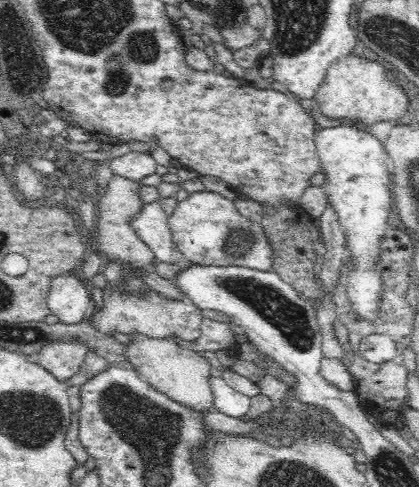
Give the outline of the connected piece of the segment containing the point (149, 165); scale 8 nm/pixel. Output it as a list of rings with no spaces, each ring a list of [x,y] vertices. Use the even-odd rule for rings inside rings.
[[[137,151],[115,157],[109,163],[114,173],[134,179],[134,181],[140,181],[144,177],[154,174],[158,167],[158,163],[153,156],[147,153],[137,153]]]

